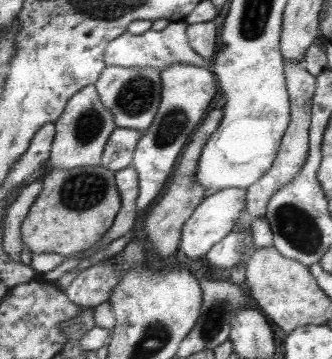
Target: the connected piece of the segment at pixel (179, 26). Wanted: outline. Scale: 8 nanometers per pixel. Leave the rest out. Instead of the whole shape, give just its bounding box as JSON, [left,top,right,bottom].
[104,21,205,71]

